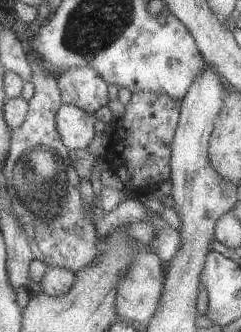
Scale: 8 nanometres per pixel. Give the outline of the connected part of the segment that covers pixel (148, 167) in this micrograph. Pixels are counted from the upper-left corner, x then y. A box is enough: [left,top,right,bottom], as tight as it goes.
[104,91,181,193]

